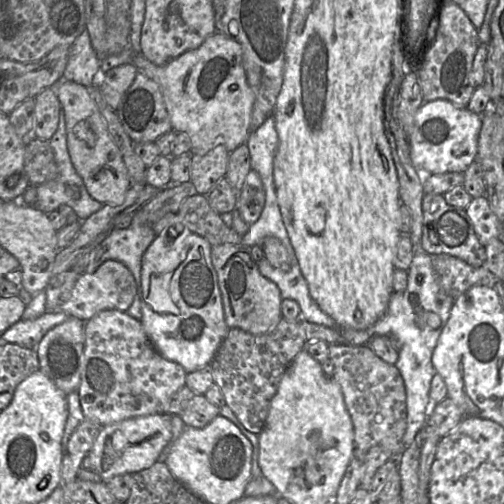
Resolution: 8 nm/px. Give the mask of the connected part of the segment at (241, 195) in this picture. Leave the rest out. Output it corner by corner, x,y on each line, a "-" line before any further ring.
251,169
237,196
237,206
241,218
249,226
260,218
265,206
266,194
259,174

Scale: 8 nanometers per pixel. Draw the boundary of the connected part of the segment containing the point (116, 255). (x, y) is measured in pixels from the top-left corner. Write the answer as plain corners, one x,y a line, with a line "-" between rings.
132,215
131,224
125,229
114,228
92,251
85,273
91,274
106,260
123,263
132,273
136,283
136,295
127,314
139,321
141,311
141,263
142,256
156,236
151,226

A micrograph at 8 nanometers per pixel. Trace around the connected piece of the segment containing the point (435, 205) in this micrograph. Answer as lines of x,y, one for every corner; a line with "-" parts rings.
425,194
422,200
423,228
420,249
429,254
447,254
473,267
481,267
486,260
483,246
474,231
465,209
449,205
442,194

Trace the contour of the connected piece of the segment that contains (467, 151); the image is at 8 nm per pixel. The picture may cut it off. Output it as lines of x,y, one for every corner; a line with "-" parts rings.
446,99
424,102
415,115
415,127
408,139
413,165
431,174
465,172
476,159
481,125
481,114
467,107
458,107

